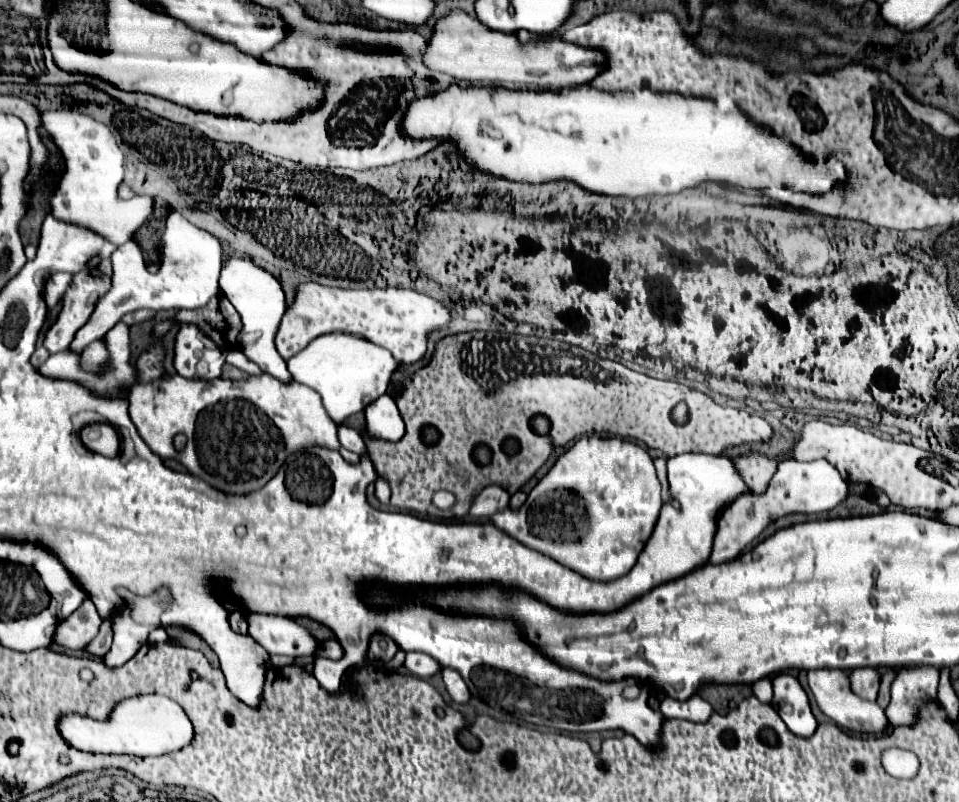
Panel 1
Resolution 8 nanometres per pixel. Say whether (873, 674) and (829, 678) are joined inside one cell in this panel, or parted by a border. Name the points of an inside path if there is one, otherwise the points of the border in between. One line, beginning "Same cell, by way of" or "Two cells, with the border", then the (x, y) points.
Two cells, with the border (850, 675), (850, 684), (852, 690), (854, 690), (856, 694), (859, 694), (859, 697), (867, 698), (869, 701), (876, 701)

